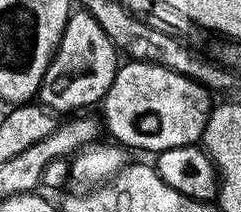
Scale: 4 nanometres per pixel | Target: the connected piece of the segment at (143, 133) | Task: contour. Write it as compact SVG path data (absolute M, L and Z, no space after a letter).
M132 61L120 64L115 73L113 83L101 102L103 109L102 124L111 132L110 140L128 150L148 149L151 155L157 155L173 147L194 145L200 140L205 131L207 117L213 108L212 94L203 86L185 75L177 75L177 71L169 71L169 67L154 65L148 61Z

